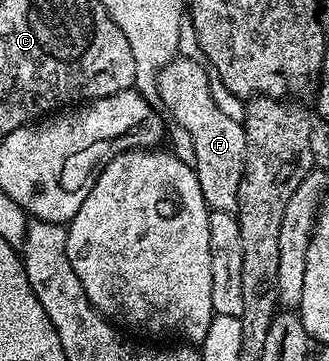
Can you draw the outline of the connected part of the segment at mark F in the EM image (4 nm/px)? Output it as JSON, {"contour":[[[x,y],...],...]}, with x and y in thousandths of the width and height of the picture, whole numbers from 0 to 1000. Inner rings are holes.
{"contour":[[[535,158],[520,166],[514,180],[502,180],[502,191],[489,191],[480,277],[508,302],[505,316],[511,321],[520,316],[532,327],[529,338],[556,352],[562,368],[574,368],[574,380],[587,380],[587,413],[599,421],[599,457],[590,468],[632,576],[641,584],[711,587],[726,571],[726,526],[745,468],[745,368],[736,341],[684,324],[684,313],[672,313],[672,302],[660,302],[641,255],[647,219],[638,216],[644,219],[644,211],[635,205],[632,188],[605,163]]]}

